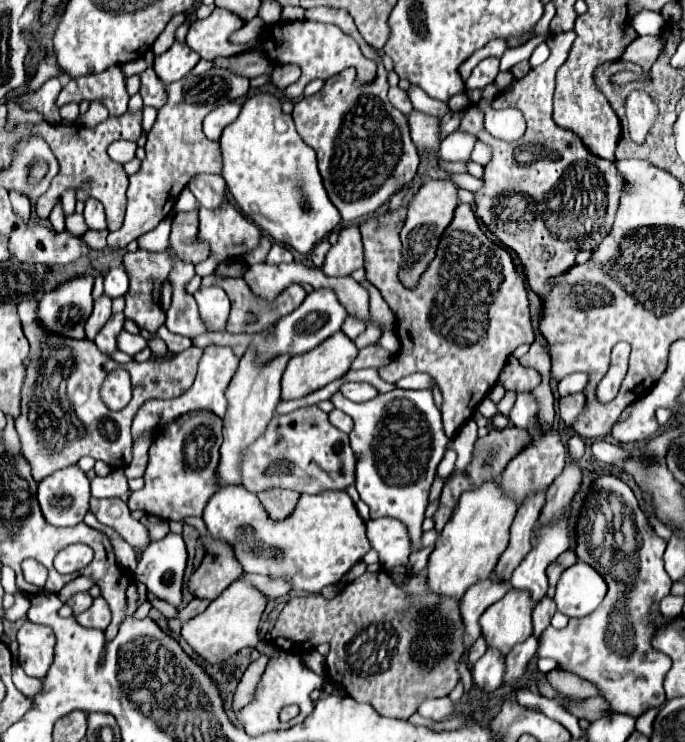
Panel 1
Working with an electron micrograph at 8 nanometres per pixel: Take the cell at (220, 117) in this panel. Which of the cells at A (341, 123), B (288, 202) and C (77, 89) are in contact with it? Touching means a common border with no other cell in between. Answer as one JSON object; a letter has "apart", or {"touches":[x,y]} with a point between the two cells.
{"A":"apart","B":{"touches":[230,123]},"C":"apart"}

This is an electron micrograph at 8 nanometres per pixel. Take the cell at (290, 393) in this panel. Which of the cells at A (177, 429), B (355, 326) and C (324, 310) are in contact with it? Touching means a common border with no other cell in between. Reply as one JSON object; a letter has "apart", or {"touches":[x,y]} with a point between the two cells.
{"A":"apart","B":{"touches":[346,335]},"C":{"touches":[317,345]}}

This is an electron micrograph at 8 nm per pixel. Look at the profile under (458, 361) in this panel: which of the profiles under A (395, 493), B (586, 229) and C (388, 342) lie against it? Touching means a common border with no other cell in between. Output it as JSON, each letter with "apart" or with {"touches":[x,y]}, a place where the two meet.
{"A":{"touches":[443,425]},"B":{"touches":[501,244]},"C":{"touches":[396,336]}}

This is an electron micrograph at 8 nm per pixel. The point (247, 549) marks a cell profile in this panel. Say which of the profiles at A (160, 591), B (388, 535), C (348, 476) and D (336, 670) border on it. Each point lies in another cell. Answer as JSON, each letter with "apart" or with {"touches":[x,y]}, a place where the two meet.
{"A":"apart","B":{"touches":[366,535]},"C":{"touches":[323,492]},"D":{"touches":[307,592]}}

